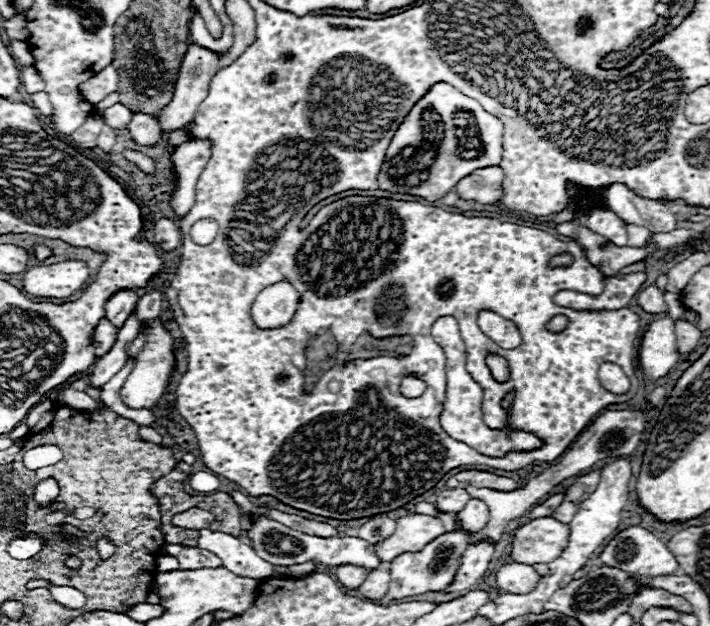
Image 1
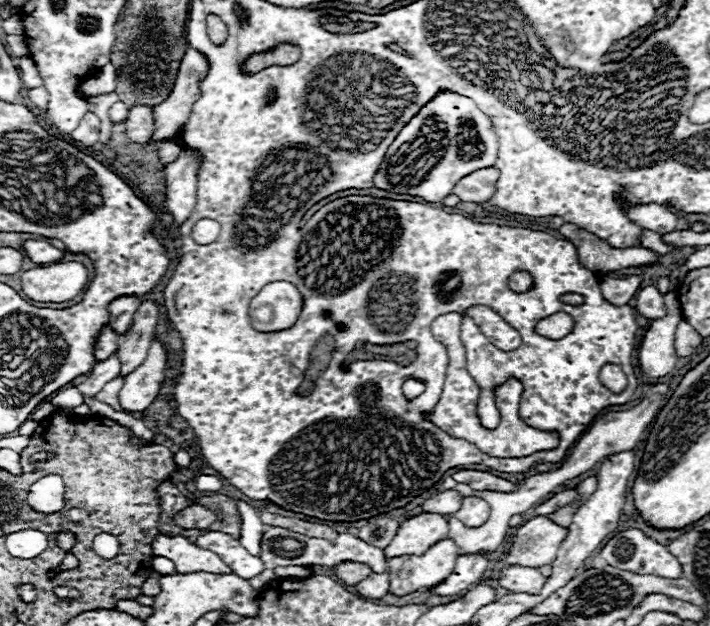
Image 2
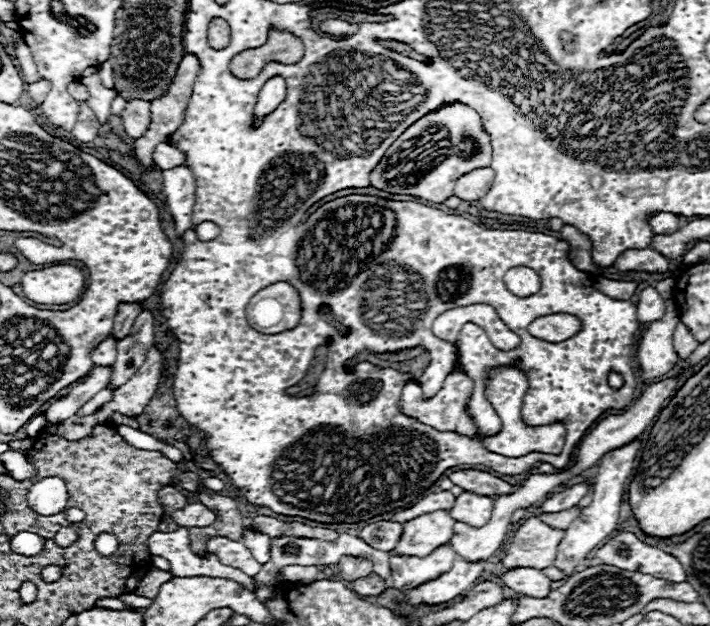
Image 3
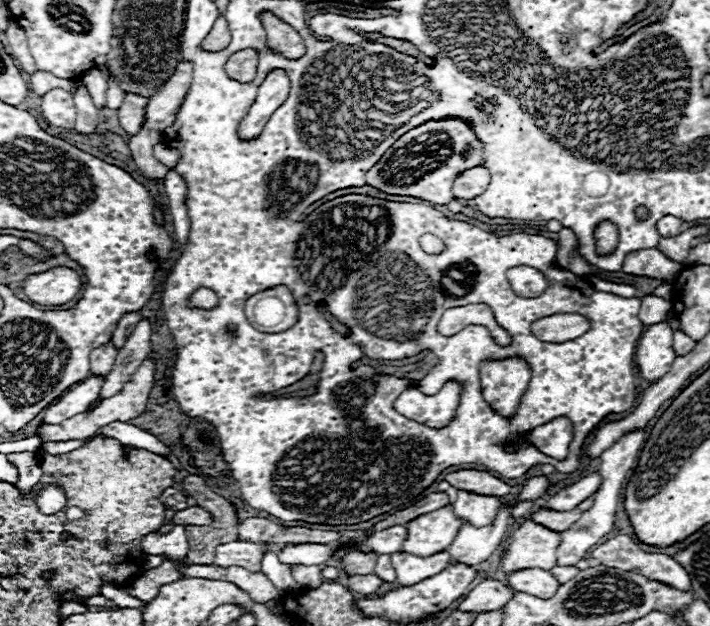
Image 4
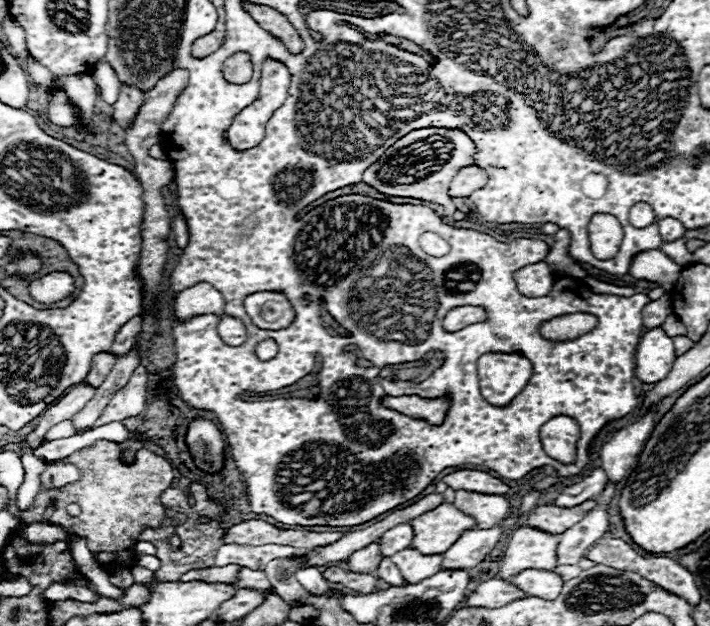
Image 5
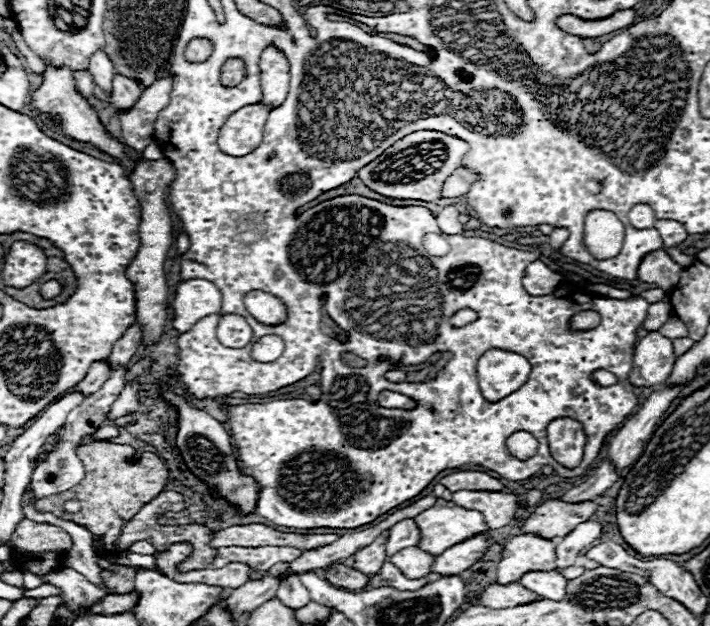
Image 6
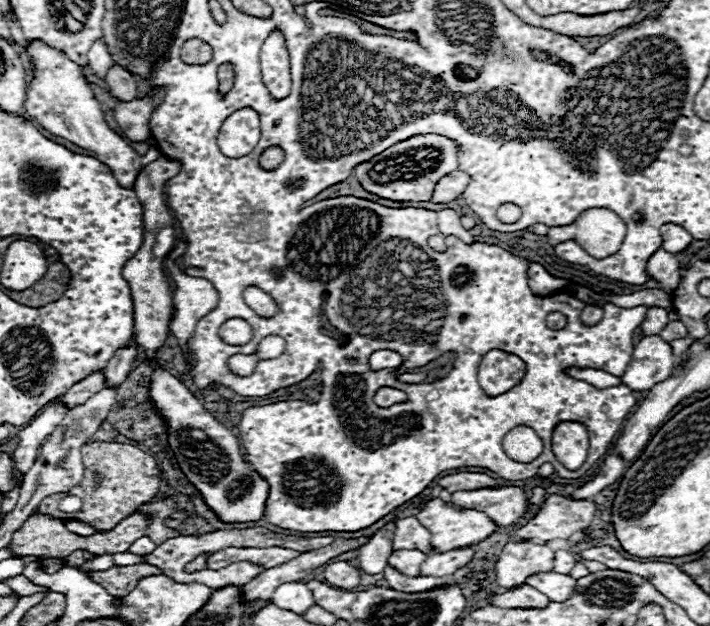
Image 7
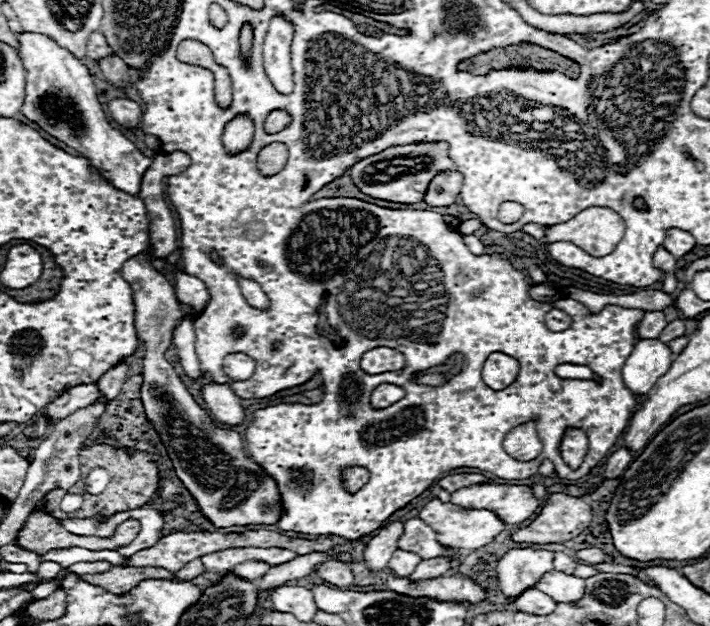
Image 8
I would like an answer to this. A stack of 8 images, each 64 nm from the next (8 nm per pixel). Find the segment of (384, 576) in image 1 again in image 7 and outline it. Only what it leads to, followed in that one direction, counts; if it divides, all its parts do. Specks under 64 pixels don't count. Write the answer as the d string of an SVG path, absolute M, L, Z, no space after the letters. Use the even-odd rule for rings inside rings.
M328 562L324 566L324 578L336 586L336 588L346 588L352 590L360 584L360 574L354 566L348 566L346 562Z

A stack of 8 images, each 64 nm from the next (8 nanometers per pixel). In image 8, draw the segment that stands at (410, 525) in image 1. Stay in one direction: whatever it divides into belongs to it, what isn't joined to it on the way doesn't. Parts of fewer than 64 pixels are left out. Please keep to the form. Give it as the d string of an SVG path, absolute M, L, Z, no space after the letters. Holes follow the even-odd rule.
M438 498L428 502L422 508L420 520L426 520L426 524L430 524L438 532L438 540L442 540L442 544L446 544L450 548L458 548L458 550L476 550L476 548L482 548L488 542L492 542L506 528L506 524L492 510L462 508L462 506L456 506L452 502L444 504Z

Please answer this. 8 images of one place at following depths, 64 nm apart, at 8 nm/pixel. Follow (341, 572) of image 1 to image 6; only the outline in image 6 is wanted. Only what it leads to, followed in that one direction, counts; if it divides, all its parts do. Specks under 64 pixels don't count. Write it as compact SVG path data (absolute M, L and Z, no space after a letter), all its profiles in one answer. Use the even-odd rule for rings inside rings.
M384 530L372 544L360 548L354 554L354 568L366 572L368 576L378 574L382 564L386 562L386 540L388 540L388 530Z

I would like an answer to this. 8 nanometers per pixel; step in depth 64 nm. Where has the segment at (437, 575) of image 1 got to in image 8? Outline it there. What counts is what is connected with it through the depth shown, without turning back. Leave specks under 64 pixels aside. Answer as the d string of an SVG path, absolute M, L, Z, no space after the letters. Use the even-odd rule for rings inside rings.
M396 550L394 556L388 562L388 568L396 574L396 576L408 576L410 570L416 568L416 564L420 562L420 556L414 552L406 552L406 550Z

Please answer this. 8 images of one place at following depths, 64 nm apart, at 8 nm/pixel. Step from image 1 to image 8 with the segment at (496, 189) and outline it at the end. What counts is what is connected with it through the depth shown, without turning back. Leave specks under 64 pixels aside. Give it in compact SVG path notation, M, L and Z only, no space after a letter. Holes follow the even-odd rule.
M440 172L432 178L424 202L428 206L452 206L458 200L462 188L462 174L460 172Z

